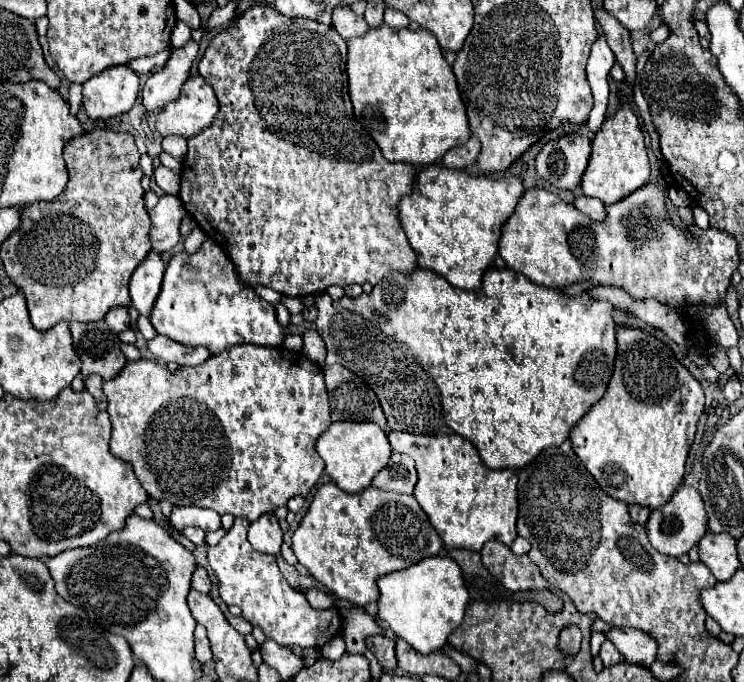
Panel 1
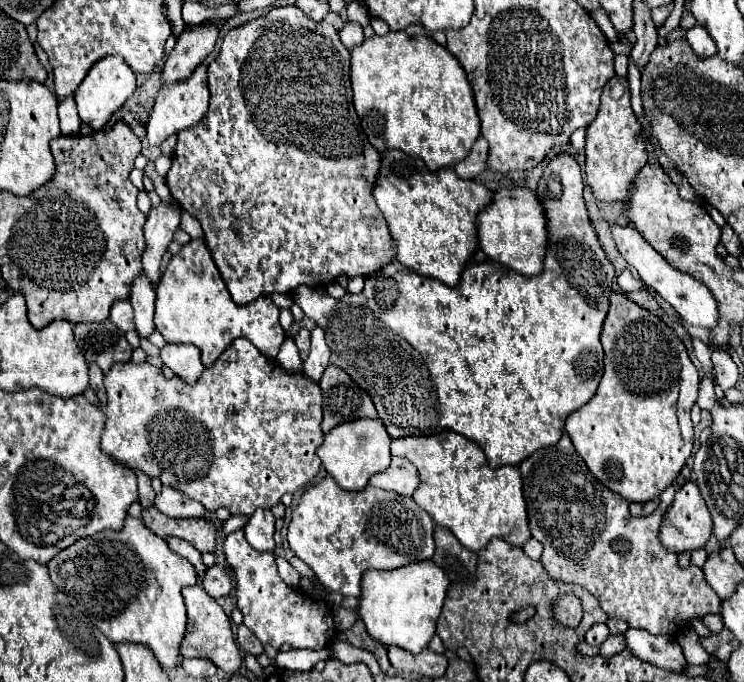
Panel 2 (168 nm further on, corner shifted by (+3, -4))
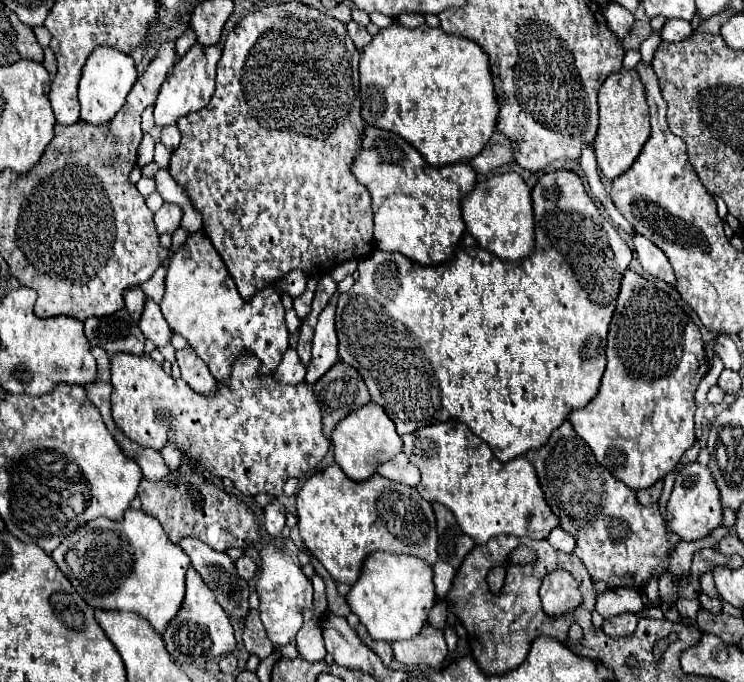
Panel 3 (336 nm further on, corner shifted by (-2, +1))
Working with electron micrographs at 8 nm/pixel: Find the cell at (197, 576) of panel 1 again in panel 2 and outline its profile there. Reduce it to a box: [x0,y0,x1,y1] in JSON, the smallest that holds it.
[200,565,234,599]

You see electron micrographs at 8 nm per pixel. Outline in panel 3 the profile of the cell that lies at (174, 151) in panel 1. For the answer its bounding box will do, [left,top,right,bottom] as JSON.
[161,124,181,150]

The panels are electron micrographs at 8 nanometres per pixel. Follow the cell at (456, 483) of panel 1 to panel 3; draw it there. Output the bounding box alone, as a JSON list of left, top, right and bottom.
[403,422,559,544]

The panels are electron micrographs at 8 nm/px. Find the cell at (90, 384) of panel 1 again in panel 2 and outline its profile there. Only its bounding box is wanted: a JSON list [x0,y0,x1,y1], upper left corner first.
[90,365,106,405]

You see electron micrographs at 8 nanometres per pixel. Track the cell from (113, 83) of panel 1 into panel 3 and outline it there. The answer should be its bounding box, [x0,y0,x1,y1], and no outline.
[79,48,139,124]

